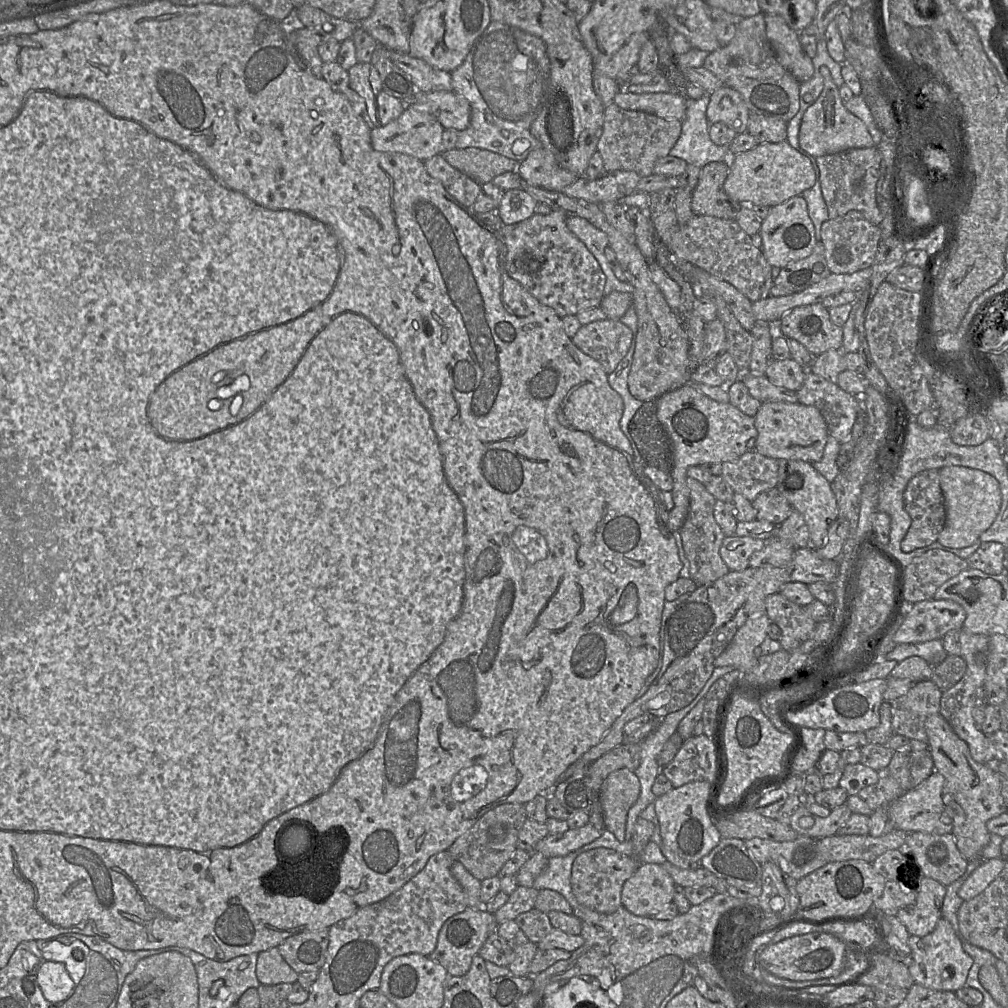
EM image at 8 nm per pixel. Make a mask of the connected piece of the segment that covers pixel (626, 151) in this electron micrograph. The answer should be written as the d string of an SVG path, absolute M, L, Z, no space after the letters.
M615 102L605 108L603 132L597 145L606 173L634 171L641 178L653 174L656 161L669 155L678 141L682 121L663 119L642 111L625 110Z

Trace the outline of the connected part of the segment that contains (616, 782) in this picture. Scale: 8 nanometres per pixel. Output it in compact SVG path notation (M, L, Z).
M628 768L611 772L602 782L599 792L599 803L602 809L605 829L613 833L620 842L625 841L626 820L629 809L636 803L640 794L640 781L637 775Z

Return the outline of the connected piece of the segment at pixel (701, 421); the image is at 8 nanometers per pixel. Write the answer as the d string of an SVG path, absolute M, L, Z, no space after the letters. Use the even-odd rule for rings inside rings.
M685 384L659 397L657 416L667 429L674 449L671 472L674 507L668 512L667 528L675 532L681 530L690 508L690 491L686 483L688 468L738 460L745 453L755 451L758 431L755 417L744 414L731 403L709 398L692 384Z

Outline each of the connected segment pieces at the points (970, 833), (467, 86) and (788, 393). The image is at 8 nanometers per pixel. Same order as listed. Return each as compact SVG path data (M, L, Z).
M940 713L927 717L925 731L935 771L944 777L943 802L953 809L952 835L956 846L967 860L976 860L990 841L991 834L987 830L986 823L1005 811L1000 794L998 771L993 764L976 762L971 757L966 742L955 733Z
M492 20L475 40L464 62L451 72L452 91L466 98L471 106L469 126L459 131L455 148L485 149L519 164L531 151L541 148L530 127L539 114L549 70L550 60L542 39Z
M751 371L742 372L741 378L750 394L764 402L797 403L797 392L773 385L765 375L755 375Z

